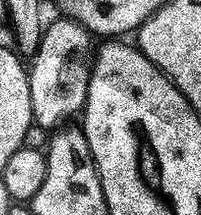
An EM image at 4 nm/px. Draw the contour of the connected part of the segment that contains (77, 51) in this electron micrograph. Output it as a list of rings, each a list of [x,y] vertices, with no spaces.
[[[57,17],[49,22],[44,29],[44,36],[38,45],[36,54],[31,56],[28,67],[30,81],[30,109],[32,118],[38,126],[56,129],[72,114],[79,112],[82,107],[82,91],[76,88],[76,67],[72,59],[91,60],[94,55],[94,35],[75,20]]]

